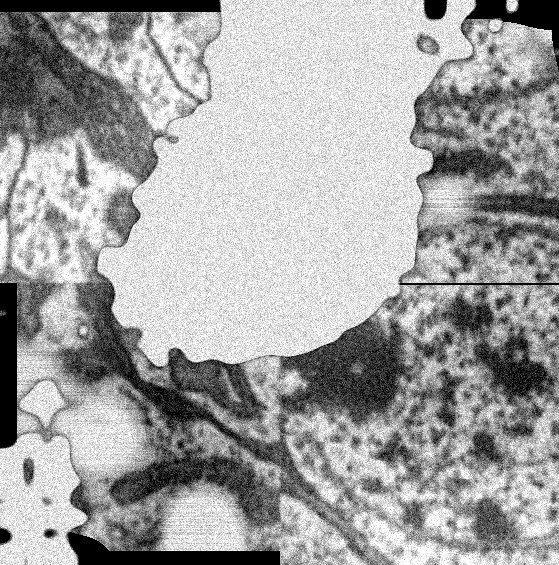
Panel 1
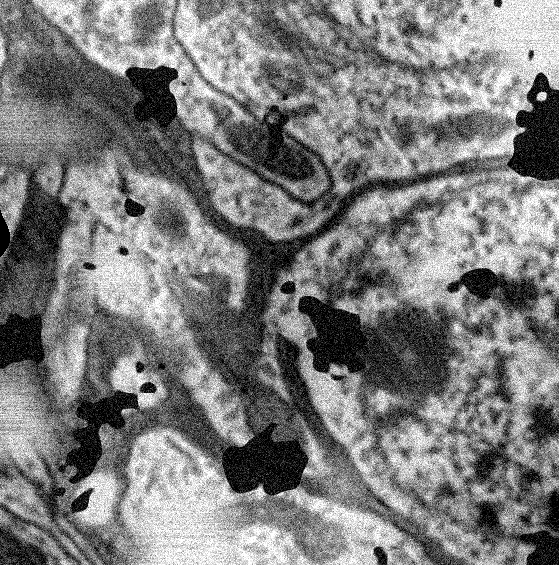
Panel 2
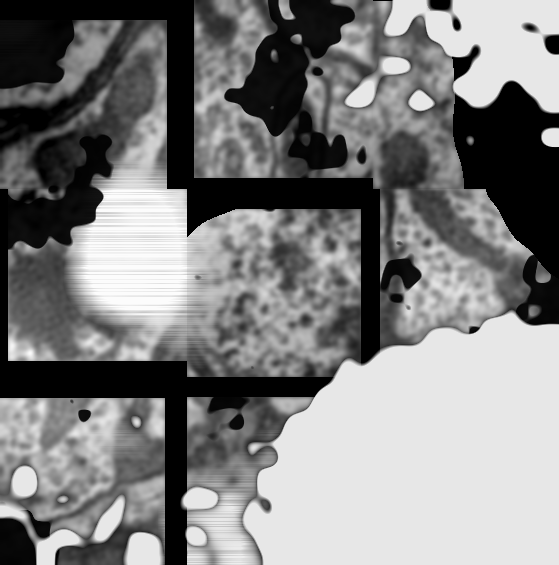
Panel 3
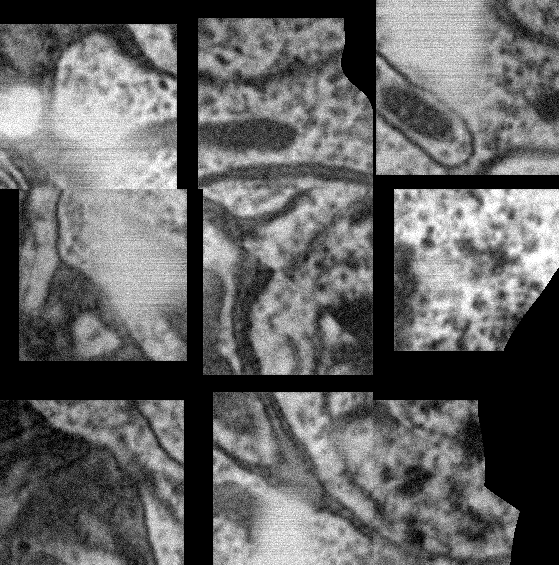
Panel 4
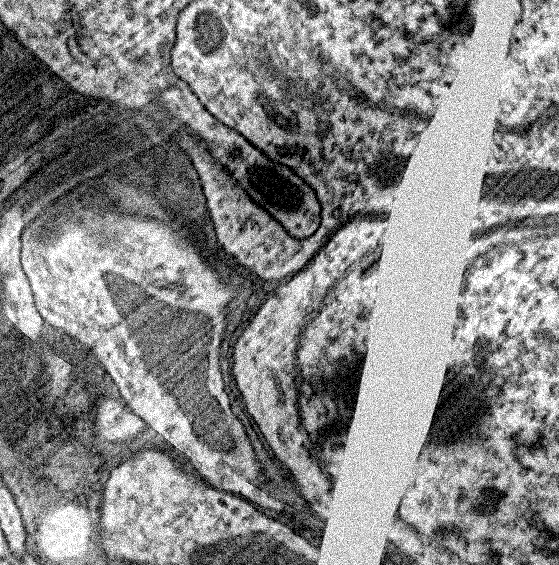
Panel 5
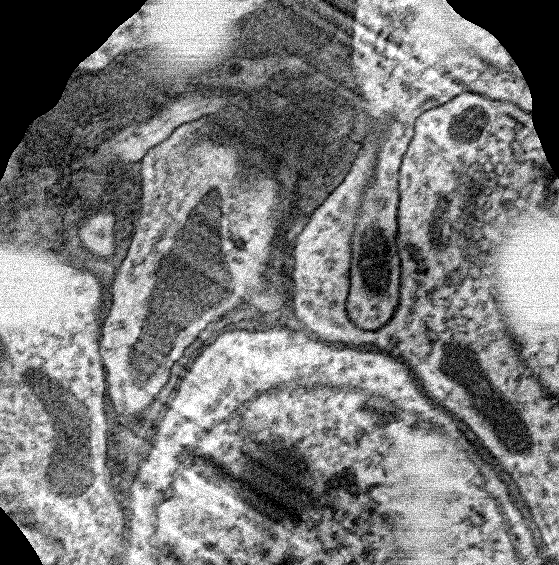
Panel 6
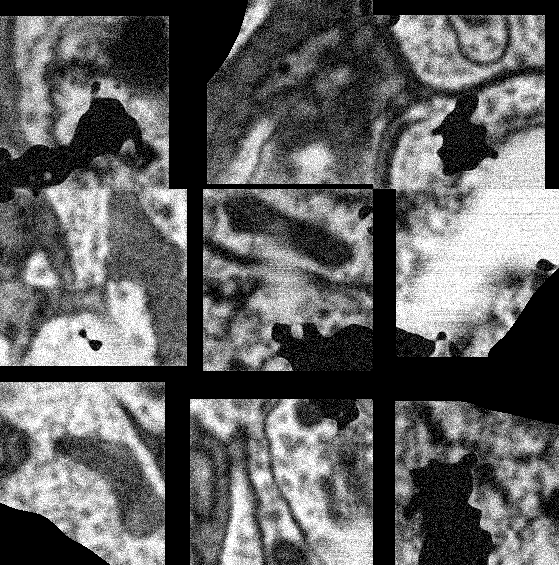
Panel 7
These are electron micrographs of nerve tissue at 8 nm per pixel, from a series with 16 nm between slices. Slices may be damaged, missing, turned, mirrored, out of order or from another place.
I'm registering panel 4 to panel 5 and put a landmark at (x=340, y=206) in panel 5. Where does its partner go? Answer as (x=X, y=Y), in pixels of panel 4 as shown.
(x=496, y=137)

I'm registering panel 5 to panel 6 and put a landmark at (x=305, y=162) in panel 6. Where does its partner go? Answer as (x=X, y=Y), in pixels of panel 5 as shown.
(x=144, y=187)

